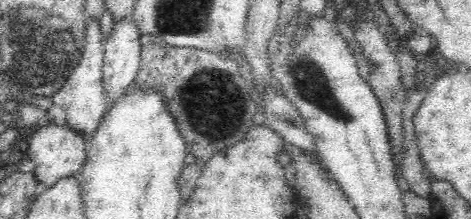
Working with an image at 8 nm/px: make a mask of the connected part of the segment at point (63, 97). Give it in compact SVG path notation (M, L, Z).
M89 17L85 31L83 52L78 65L72 70L66 83L53 94L53 103L65 110L65 121L72 128L84 135L89 135L99 126L98 122L108 109L108 102L104 95L103 82L103 43L101 21L96 17Z

